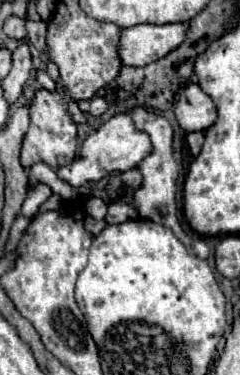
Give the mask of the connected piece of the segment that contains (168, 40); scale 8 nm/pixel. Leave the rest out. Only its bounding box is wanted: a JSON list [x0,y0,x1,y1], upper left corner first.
[119,23,187,67]

